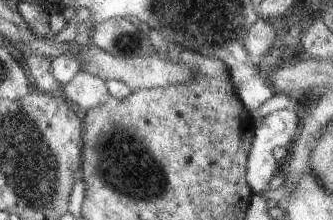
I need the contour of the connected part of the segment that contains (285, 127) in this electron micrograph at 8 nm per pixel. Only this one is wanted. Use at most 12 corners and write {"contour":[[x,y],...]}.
{"contour":[[274,110],[253,128],[245,180],[260,195],[281,169],[274,147],[298,134],[294,110]]}

